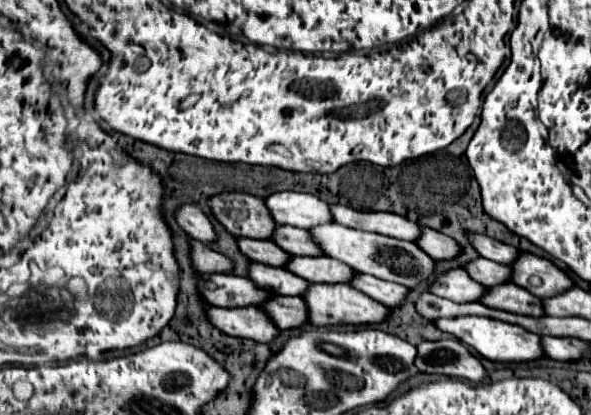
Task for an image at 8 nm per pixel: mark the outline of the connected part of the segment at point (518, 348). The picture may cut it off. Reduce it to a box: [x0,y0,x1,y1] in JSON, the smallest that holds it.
[433,316,543,362]

